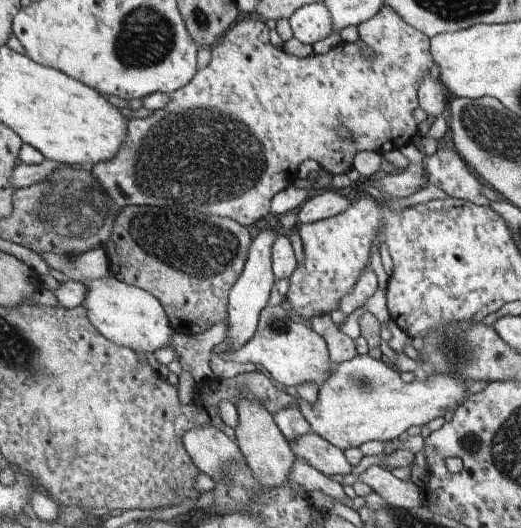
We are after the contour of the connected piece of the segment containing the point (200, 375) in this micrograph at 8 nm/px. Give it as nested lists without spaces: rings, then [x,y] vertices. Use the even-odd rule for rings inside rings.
[[[227,323],[210,326],[204,331],[186,335],[175,332],[171,335],[168,347],[178,355],[180,367],[189,372],[196,383],[212,379],[212,370],[208,367],[208,356],[212,348],[222,343],[227,334]]]

